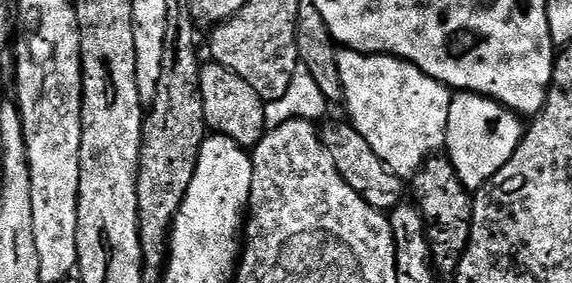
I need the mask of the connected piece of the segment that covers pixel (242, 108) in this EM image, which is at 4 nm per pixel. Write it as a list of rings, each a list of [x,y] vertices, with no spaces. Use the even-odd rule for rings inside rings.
[[[207,62],[200,73],[200,93],[204,97],[206,126],[213,134],[228,137],[247,149],[262,140],[267,132],[266,103],[244,77],[232,73],[232,69],[224,69],[224,65]]]

